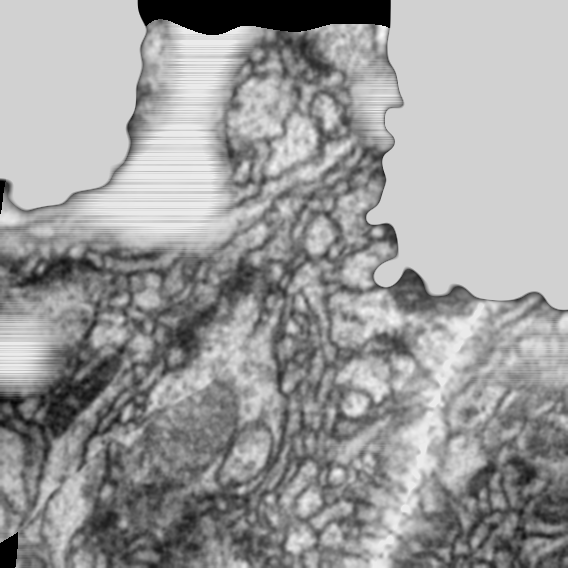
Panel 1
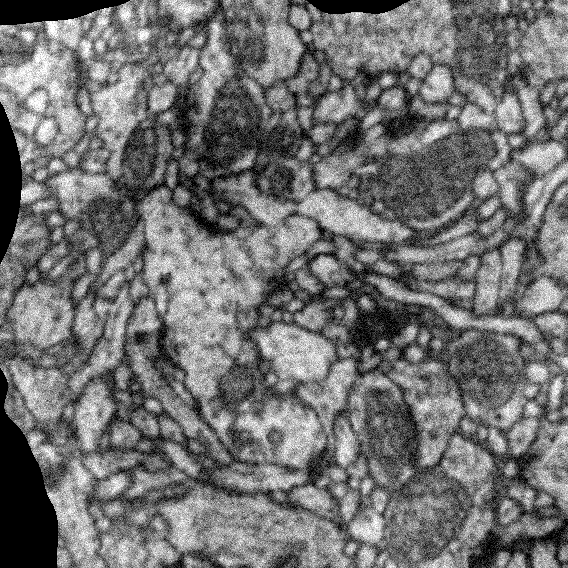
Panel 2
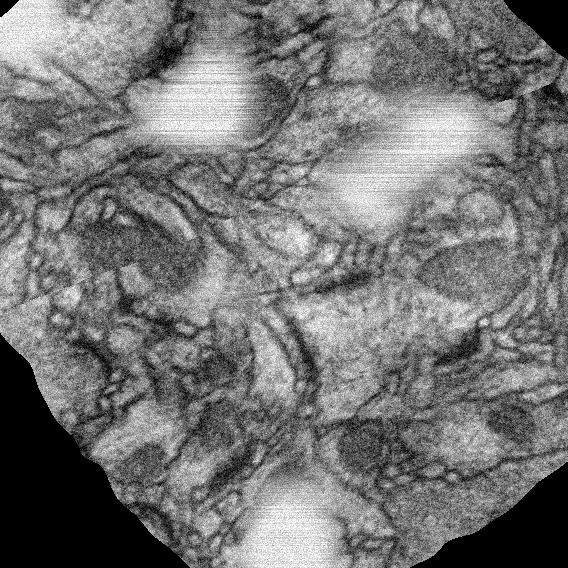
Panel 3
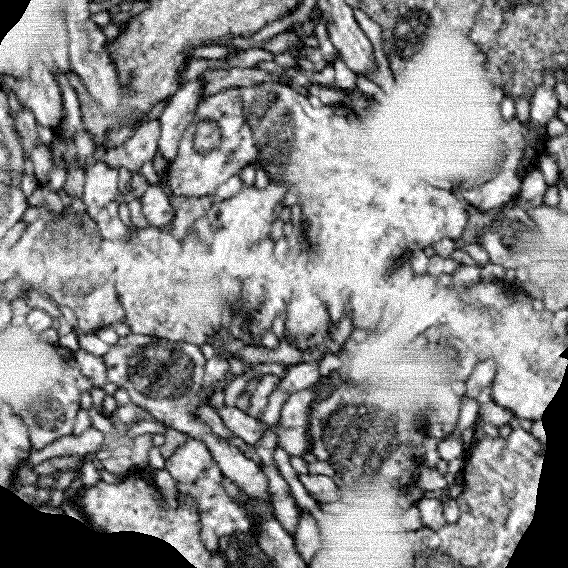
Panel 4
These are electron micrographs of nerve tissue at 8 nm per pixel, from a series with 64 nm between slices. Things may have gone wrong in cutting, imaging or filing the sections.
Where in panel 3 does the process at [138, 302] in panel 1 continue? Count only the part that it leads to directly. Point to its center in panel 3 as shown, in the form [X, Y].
[383, 405]

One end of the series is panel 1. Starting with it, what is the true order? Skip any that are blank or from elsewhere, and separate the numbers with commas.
1, 3, 4, 2

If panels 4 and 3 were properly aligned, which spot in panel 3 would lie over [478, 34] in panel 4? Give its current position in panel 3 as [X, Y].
[479, 482]

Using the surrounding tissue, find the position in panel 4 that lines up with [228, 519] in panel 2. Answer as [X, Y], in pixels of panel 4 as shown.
[171, 45]

